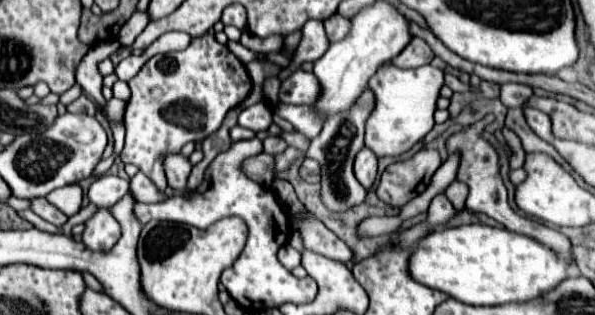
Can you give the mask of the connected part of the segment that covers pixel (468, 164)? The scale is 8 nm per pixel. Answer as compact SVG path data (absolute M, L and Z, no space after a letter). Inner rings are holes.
M471 124L467 126L465 130L461 132L455 132L453 136L447 138L447 152L453 154L457 152L459 154L459 170L457 170L457 180L467 184L469 186L469 196L467 196L467 202L465 206L469 210L473 210L475 214L487 214L489 218L497 220L499 224L503 224L507 230L513 230L513 232L521 232L525 236L533 236L537 238L539 242L543 242L545 246L553 248L555 252L559 252L563 258L571 258L571 242L567 236L563 236L561 232L545 226L545 224L539 224L537 220L531 220L531 218L525 218L521 214L517 214L509 202L507 202L507 188L503 184L503 178L499 174L499 168L501 168L501 160L499 160L499 152L497 148L487 142L483 136L483 126L481 124Z

